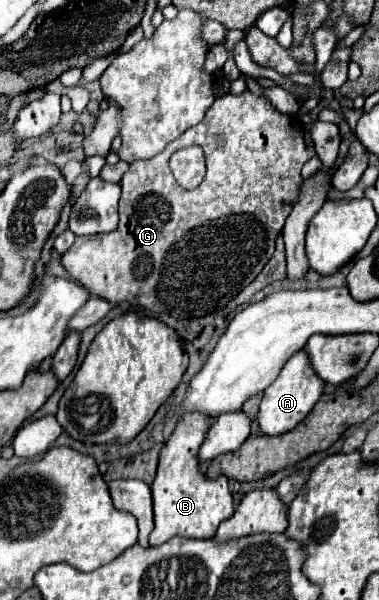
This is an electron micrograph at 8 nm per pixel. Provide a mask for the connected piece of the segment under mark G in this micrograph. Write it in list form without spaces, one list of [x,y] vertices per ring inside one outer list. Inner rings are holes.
[[[245,90],[243,94],[225,94],[221,98],[217,98],[213,102],[213,106],[207,110],[203,122],[199,122],[195,128],[189,128],[181,138],[173,140],[163,154],[157,154],[155,158],[149,158],[149,160],[137,160],[129,166],[127,174],[123,176],[121,180],[121,186],[123,186],[123,196],[119,200],[119,226],[117,230],[109,232],[109,234],[101,234],[101,236],[81,236],[75,240],[75,244],[71,246],[69,252],[65,252],[61,256],[61,262],[63,266],[67,268],[67,272],[71,274],[73,280],[79,280],[91,294],[103,298],[103,300],[109,300],[109,302],[129,302],[129,304],[135,304],[135,306],[143,306],[151,312],[163,312],[163,310],[169,310],[175,318],[197,318],[197,316],[207,316],[219,308],[223,308],[229,300],[233,300],[237,294],[239,294],[239,280],[241,280],[241,290],[251,284],[255,280],[255,276],[263,270],[263,266],[271,260],[273,252],[275,252],[275,238],[281,234],[283,230],[283,224],[295,204],[295,200],[299,198],[299,192],[301,192],[301,184],[303,184],[303,178],[301,178],[301,168],[307,160],[311,160],[315,156],[315,148],[313,146],[305,146],[305,140],[303,140],[303,126],[299,120],[293,120],[293,116],[289,114],[281,114],[271,102],[269,98],[265,96],[257,96],[257,94],[251,94],[249,90]],[[205,120],[213,120],[213,132],[209,128],[209,124]],[[191,144],[197,144],[205,150],[205,160],[207,160],[207,176],[205,180],[201,182],[201,186],[197,186],[195,190],[185,190],[177,184],[177,180],[173,180],[173,174],[171,174],[171,168],[169,168],[169,158],[175,150],[179,148],[185,148],[185,146],[191,146]]]

